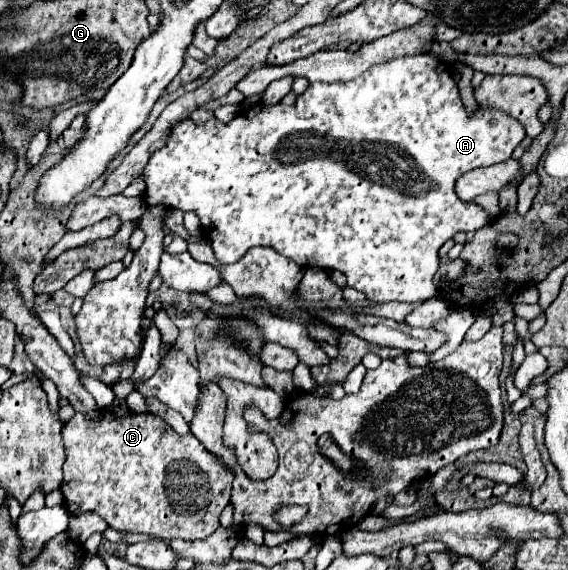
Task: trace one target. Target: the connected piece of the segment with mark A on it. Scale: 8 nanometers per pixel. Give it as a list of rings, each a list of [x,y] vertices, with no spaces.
[[[430,53],[420,55],[406,55],[392,61],[384,61],[380,65],[374,65],[360,77],[352,81],[338,81],[338,83],[310,83],[310,87],[298,95],[296,105],[252,105],[250,109],[244,109],[238,113],[230,123],[222,123],[216,117],[208,119],[206,123],[194,123],[192,119],[178,121],[170,129],[170,137],[166,145],[150,155],[148,165],[142,171],[142,179],[146,183],[144,201],[146,205],[164,205],[170,209],[180,209],[184,213],[194,211],[202,221],[202,231],[206,239],[210,241],[214,255],[222,265],[230,265],[238,261],[248,249],[256,245],[272,247],[284,257],[290,257],[302,267],[314,267],[314,269],[338,269],[346,275],[348,287],[358,289],[366,293],[366,297],[374,303],[418,303],[434,297],[438,293],[434,285],[434,275],[438,271],[438,249],[452,239],[460,231],[478,231],[486,223],[490,223],[490,215],[484,207],[476,203],[464,203],[454,193],[456,179],[476,167],[486,167],[494,163],[502,163],[510,159],[512,151],[518,147],[518,143],[526,137],[526,131],[520,121],[510,117],[508,113],[500,109],[484,109],[478,107],[474,113],[470,113],[458,93],[458,87],[450,75],[450,69],[442,65],[442,61],[436,61]]]

